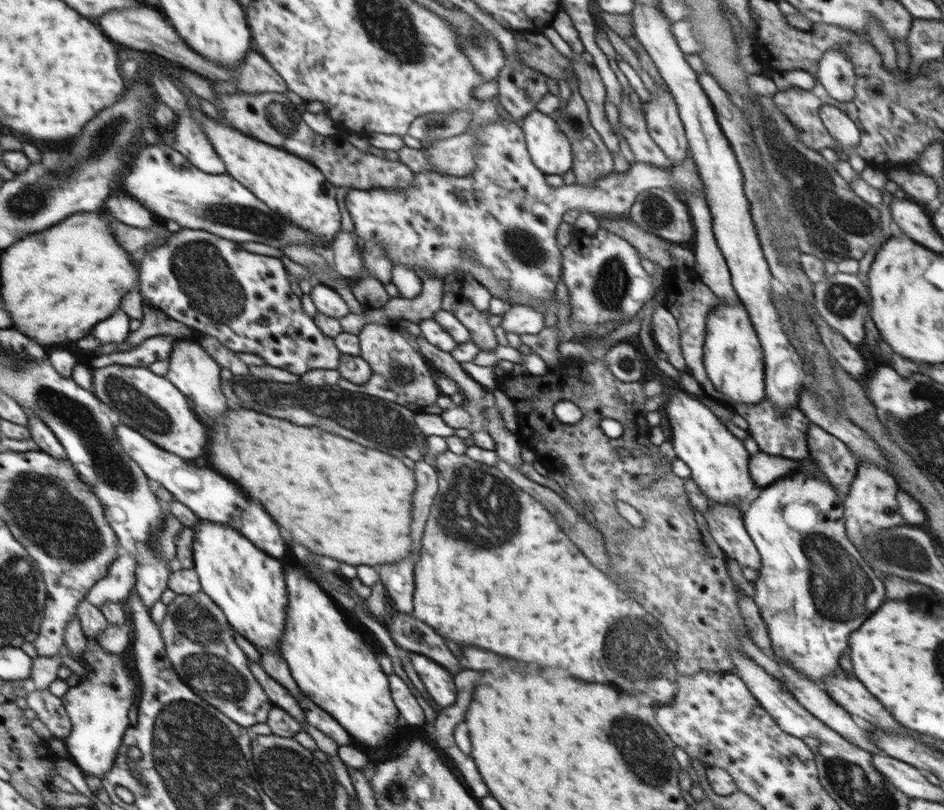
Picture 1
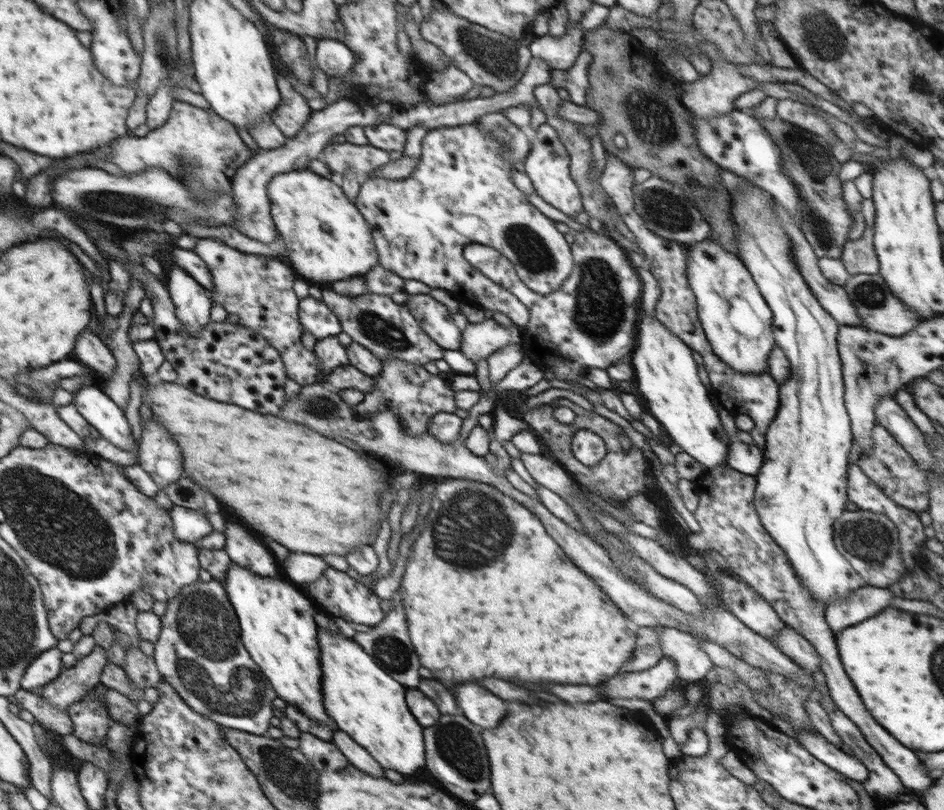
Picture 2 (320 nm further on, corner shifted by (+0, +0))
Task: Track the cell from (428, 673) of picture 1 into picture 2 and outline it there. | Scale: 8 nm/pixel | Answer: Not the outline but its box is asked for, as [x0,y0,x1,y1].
[454,684,508,728]

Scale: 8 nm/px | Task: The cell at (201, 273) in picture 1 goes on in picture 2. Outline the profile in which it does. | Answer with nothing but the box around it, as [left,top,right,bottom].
[193,236,320,385]

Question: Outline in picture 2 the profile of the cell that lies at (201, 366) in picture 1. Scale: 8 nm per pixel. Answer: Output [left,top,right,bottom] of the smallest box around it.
[165,265,213,336]

